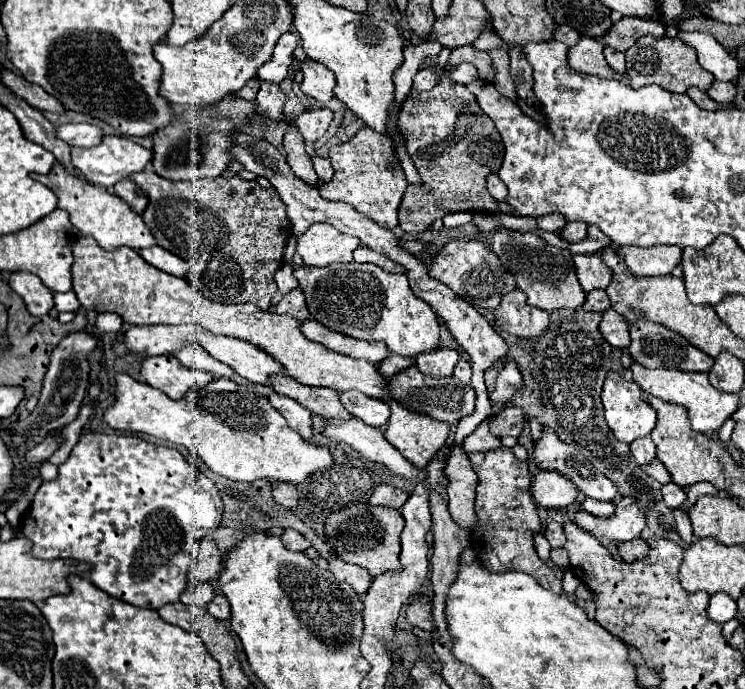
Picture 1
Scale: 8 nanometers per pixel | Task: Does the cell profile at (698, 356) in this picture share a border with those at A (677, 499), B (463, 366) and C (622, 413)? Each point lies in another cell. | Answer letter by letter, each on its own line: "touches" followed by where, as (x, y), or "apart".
A: apart
B: apart
C: apart

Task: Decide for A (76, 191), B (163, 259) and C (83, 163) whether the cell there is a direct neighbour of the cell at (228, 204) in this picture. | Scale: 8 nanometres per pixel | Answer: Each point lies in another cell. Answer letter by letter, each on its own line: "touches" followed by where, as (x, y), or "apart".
A: touches (148, 228)
B: touches (174, 254)
C: touches (138, 171)

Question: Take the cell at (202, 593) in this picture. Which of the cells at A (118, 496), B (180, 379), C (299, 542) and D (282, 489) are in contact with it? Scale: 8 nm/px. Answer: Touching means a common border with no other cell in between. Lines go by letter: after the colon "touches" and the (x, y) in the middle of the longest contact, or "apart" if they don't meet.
A: touches (183, 590)
B: apart
C: apart
D: apart

